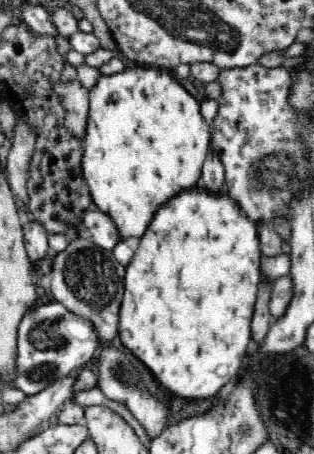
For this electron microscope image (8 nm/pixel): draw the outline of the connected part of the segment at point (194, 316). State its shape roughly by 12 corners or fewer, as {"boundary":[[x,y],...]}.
{"boundary":[[179,190],[127,264],[119,336],[172,394],[237,375],[258,224]]}

